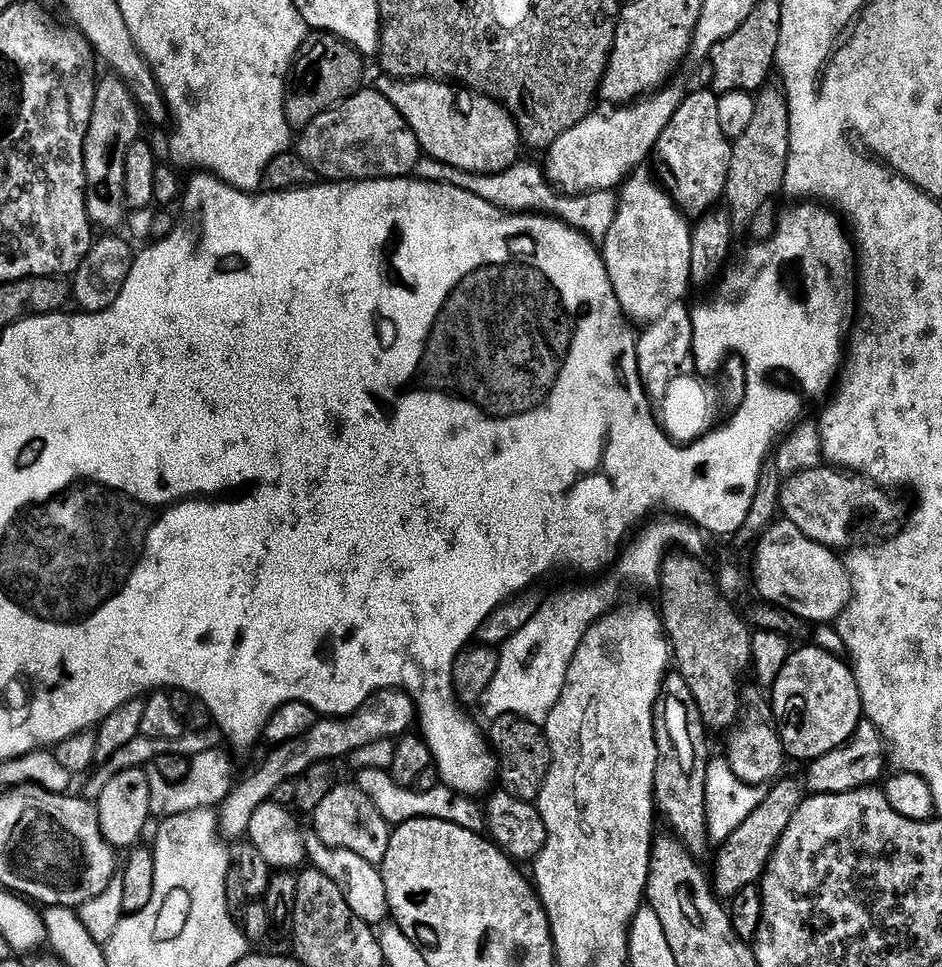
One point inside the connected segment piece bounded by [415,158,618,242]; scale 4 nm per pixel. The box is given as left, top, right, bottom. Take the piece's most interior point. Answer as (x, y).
(522, 188)

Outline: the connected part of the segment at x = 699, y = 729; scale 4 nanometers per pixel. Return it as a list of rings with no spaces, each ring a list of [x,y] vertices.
[[[679,674],[665,676],[656,725],[660,761],[654,774],[654,799],[659,815],[664,815],[665,822],[672,827],[669,828],[671,835],[695,858],[702,858],[710,849],[706,822],[706,770],[710,759],[707,738],[694,694],[690,694],[690,686],[686,686],[686,678]]]

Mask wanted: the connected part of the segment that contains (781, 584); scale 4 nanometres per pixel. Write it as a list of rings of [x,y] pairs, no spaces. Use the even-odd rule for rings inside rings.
[[[781,519],[773,524],[759,540],[755,541],[754,548],[756,557],[752,560],[750,576],[754,581],[754,588],[756,584],[757,590],[760,591],[761,601],[793,612],[798,618],[807,620],[813,626],[839,621],[841,614],[848,609],[848,604],[852,601],[852,577],[848,575],[845,561],[839,560],[836,557],[839,555],[833,549],[806,538],[806,534],[802,534],[802,530],[798,530],[798,526],[794,526],[789,520]]]

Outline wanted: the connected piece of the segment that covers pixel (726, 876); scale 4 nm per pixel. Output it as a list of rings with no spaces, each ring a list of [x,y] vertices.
[[[784,778],[773,783],[758,810],[754,810],[754,814],[750,814],[750,818],[746,818],[746,822],[742,822],[742,826],[738,826],[738,830],[734,830],[734,834],[730,834],[730,838],[719,845],[714,891],[721,901],[731,901],[733,896],[753,887],[763,877],[782,834],[786,834],[786,826],[790,826],[790,818],[794,818],[794,810],[798,810],[805,799],[806,792],[801,781],[799,784],[796,780]]]

